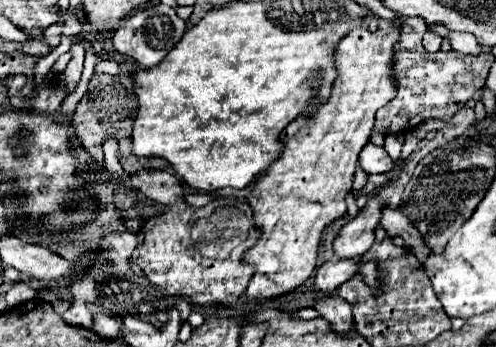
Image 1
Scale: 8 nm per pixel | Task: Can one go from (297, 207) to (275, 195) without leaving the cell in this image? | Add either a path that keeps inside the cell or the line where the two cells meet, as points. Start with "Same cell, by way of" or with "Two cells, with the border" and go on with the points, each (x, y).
Same cell, by way of (281, 205)

